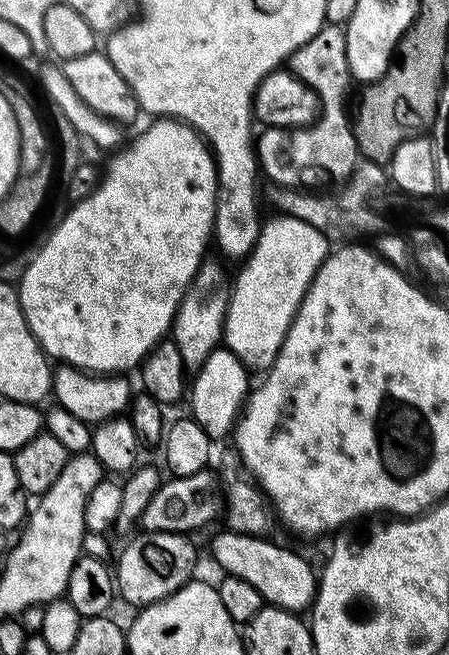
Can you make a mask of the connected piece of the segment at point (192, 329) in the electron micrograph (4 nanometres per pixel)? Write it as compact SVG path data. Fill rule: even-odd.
M208 258L200 265L200 269L188 284L188 289L184 291L182 302L172 320L170 339L176 343L178 350L182 350L182 362L189 373L199 372L208 355L215 352L221 343L224 335L224 319L228 313L230 292L226 285L229 280L230 276L224 273L223 266L218 261Z

